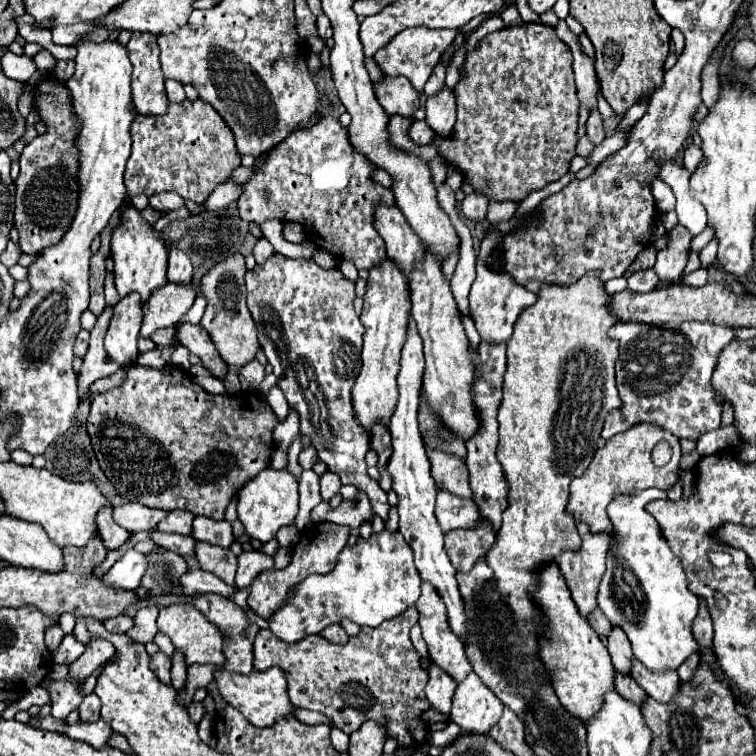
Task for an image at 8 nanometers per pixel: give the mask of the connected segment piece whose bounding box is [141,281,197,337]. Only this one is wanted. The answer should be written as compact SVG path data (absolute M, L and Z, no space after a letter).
M167 281L163 289L155 289L151 301L143 303L143 327L141 335L151 337L155 329L175 325L193 305L197 297L195 285L173 285Z

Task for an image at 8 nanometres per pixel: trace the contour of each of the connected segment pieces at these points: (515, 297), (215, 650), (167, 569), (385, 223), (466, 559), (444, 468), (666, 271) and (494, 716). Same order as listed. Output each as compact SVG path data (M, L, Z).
M479 253L477 257L477 279L471 287L471 295L469 295L469 309L475 317L475 327L481 335L483 341L507 341L513 333L513 323L519 317L519 313L533 305L537 301L537 295L531 293L529 289L523 289L523 285L519 285L507 271L503 269L493 269L487 265L487 257Z
M173 603L169 607L163 607L159 611L157 625L159 625L159 631L169 635L173 645L179 651L185 653L187 665L193 665L193 663L211 663L215 667L225 665L223 635L211 621L207 621L207 617L203 617L203 613L195 605L191 605L191 603Z
M159 547L159 553L147 555L149 569L143 575L143 587L155 593L171 593L173 583L177 583L177 577L181 577L187 571L187 563L181 555L171 553L167 549Z
M377 205L375 207L375 229L383 237L387 247L387 257L395 261L407 275L411 275L413 261L423 257L423 243L415 237L413 229L397 205Z
M481 521L475 529L457 529L457 531L445 533L445 549L447 549L451 565L457 571L471 571L475 561L479 557L485 557L487 551L493 547L493 543L495 543L495 535L491 533L491 525L487 525L485 521Z
M427 451L427 455L431 461L431 475L441 489L467 499L473 495L469 489L469 473L465 469L467 465L459 457L449 457L441 451Z
M675 225L667 233L667 239L669 243L665 249L661 249L661 253L657 253L657 263L655 263L655 271L661 283L665 285L679 281L689 259L693 235L683 225Z
M473 671L457 685L451 721L455 721L463 731L487 733L499 721L501 713L503 703Z

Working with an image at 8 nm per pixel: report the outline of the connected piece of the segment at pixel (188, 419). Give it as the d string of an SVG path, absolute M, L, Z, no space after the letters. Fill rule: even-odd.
M131 365L127 367L125 379L119 387L93 395L91 413L87 419L87 433L91 437L99 467L115 485L117 493L127 501L163 511L185 509L193 515L221 521L225 517L225 507L229 505L237 489L251 481L261 469L269 467L273 451L271 433L275 425L277 417L261 399L257 409L247 405L247 397L239 397L237 401L237 397L229 395L211 395L203 387L193 383L193 379L175 365L167 365L163 369Z

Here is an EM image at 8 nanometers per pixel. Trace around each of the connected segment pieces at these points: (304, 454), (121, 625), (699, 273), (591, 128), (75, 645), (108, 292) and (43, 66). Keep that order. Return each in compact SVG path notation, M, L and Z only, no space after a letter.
M305 447L301 453L299 453L299 465L301 469L309 469L315 461L317 461L317 455L315 455L315 449L313 447Z
M119 615L119 617L107 619L103 625L105 625L105 629L107 629L109 633L127 633L135 623L133 623L133 619L127 617L127 615Z
M697 269L697 271L689 273L689 275L683 279L683 283L693 285L693 287L701 287L701 285L705 285L705 283L707 283L707 269Z
M591 109L589 113L589 119L587 119L587 137L599 145L603 139L605 139L605 129L603 129L603 123L601 123L601 117L599 117L599 109Z
M65 635L59 649L53 653L53 663L55 665L61 665L61 663L67 663L71 665L77 657L81 657L81 653L85 651L85 645L75 641L75 635Z
M113 272L108 273L106 276L104 294L106 306L116 305L121 299L115 288Z
M43 49L43 51L39 51L35 57L35 65L37 65L37 69L39 71L43 71L43 73L49 73L49 71L53 71L53 67L57 65L57 59L47 51L47 49Z

